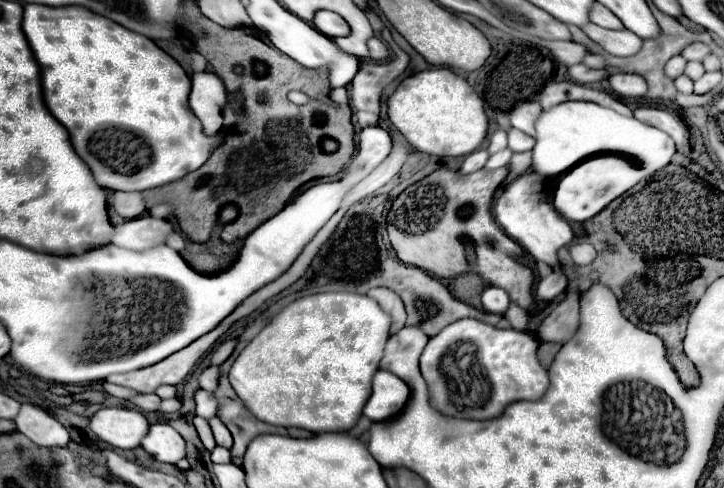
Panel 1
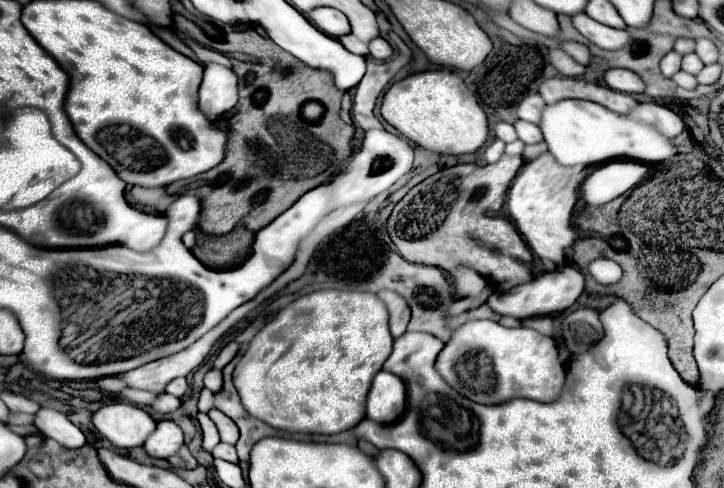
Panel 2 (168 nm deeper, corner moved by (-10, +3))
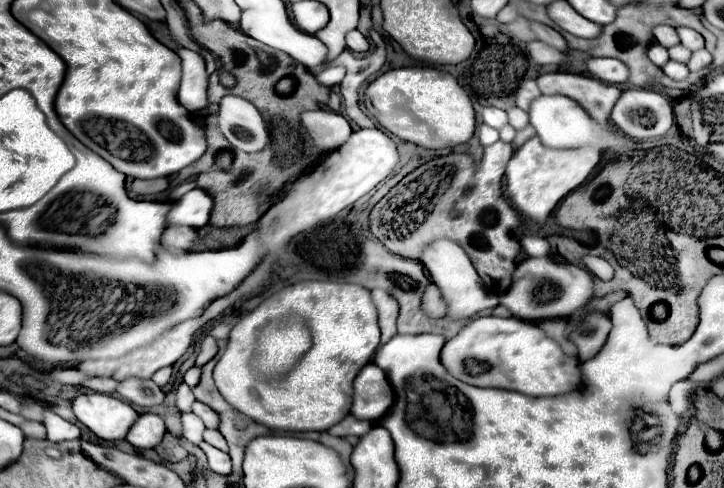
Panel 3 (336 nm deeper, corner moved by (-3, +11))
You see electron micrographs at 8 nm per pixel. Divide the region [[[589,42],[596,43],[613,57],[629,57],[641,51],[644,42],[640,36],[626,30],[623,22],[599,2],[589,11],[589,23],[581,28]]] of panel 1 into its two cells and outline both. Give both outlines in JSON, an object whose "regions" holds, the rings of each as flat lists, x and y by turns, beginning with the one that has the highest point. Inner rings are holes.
{"regions":[[[595,2,589,11,589,21,601,28,608,28,609,30,624,30,623,22,609,10,606,6,599,2]],[[585,24,581,31,588,36,589,42,596,43,606,54,613,57,629,57,641,51,644,42,631,30,609,30,597,24]]]}

